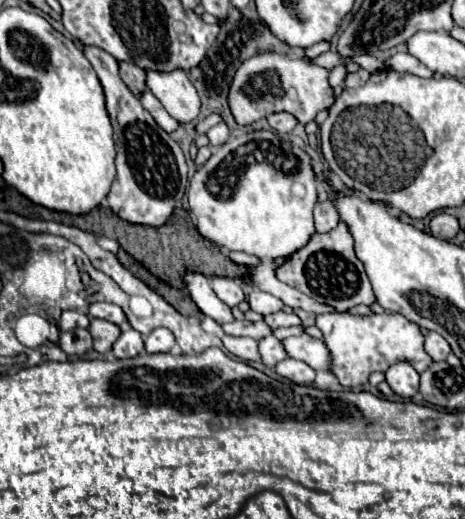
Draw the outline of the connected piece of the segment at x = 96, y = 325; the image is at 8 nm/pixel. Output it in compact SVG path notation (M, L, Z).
M90 319L88 331L90 331L92 339L94 339L94 349L102 354L112 349L112 343L120 335L120 327L110 323L110 321L104 321L104 319Z

